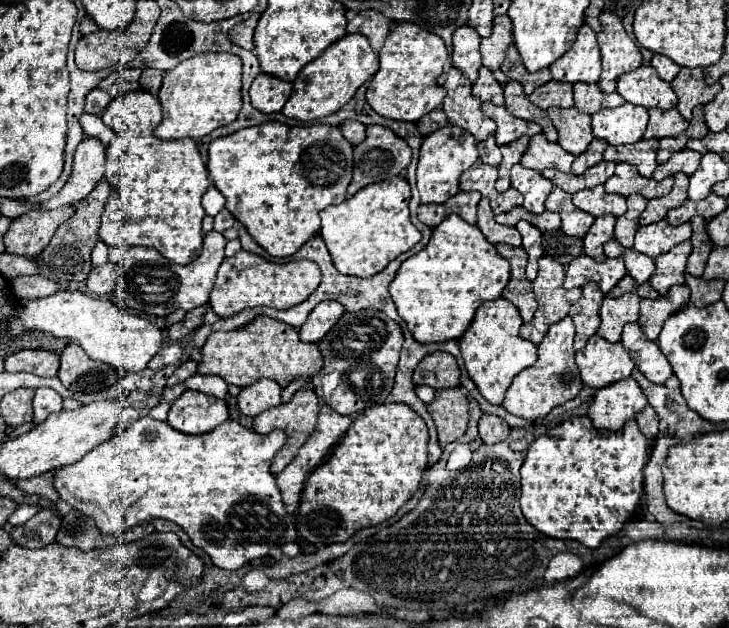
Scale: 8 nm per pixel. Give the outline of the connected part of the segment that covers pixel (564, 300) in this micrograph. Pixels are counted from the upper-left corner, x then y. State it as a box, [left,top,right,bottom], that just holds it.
[519,257,581,345]

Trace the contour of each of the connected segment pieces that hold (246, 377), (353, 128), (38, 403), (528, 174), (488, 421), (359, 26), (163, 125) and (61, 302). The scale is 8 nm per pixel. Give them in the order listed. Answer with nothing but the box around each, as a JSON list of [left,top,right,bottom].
[[197,315,321,387],[341,121,365,145],[33,387,61,423],[511,163,553,213],[479,415,511,445],[347,9,389,53],[155,53,243,139],[9,291,165,371]]

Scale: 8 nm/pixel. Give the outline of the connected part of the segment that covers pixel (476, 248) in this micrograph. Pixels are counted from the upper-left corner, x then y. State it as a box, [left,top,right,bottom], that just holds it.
[389,215,509,343]

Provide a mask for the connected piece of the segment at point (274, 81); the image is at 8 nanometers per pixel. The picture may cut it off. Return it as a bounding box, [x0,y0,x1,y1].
[249,73,293,113]

